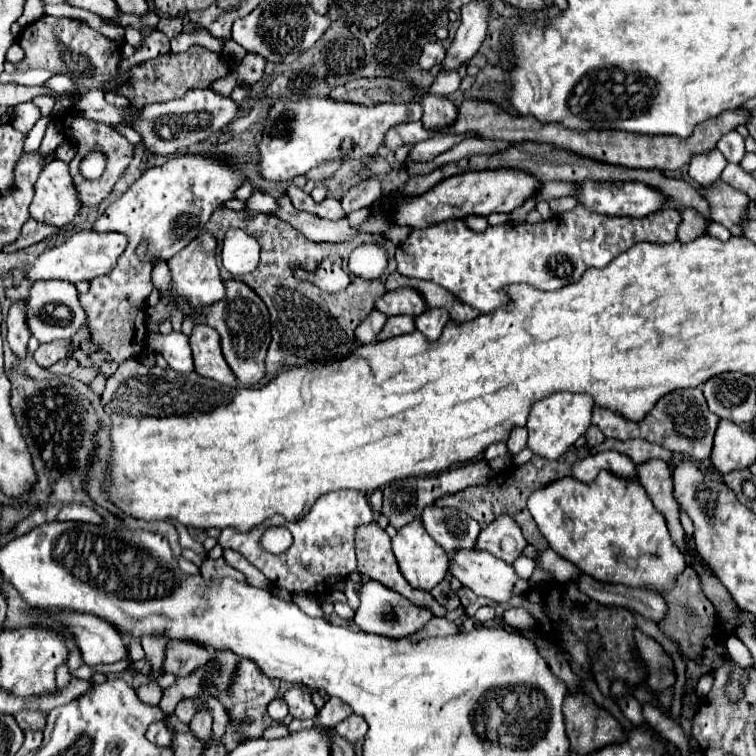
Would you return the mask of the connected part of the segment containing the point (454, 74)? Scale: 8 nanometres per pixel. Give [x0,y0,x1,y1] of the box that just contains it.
[431,70,461,96]

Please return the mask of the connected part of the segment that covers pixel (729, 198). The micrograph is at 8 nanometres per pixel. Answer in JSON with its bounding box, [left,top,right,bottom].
[699,180,749,236]

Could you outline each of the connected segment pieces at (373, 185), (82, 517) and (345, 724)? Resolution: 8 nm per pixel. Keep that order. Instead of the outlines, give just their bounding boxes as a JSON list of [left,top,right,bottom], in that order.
[[341,178,381,214],[57,504,105,526],[335,714,367,742]]

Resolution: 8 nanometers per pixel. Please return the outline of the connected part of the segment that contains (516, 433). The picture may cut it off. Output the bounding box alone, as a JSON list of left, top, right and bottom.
[507,428,527,454]

